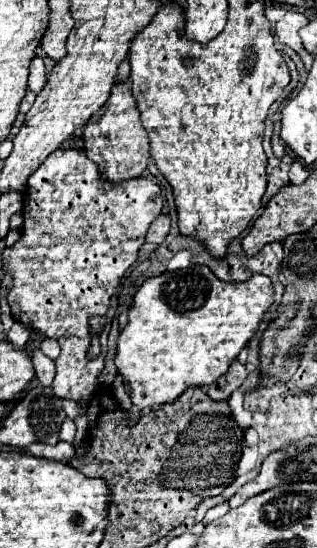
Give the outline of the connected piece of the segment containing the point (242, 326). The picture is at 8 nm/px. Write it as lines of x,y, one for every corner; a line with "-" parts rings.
191,265
189,269
175,273
167,271
147,279
133,295
127,327
117,339
115,365
131,403
139,411
159,407
163,403
173,403
189,387
203,387
217,381
235,361
239,351
251,341
271,303
271,279
259,273
245,283
223,283
207,267

